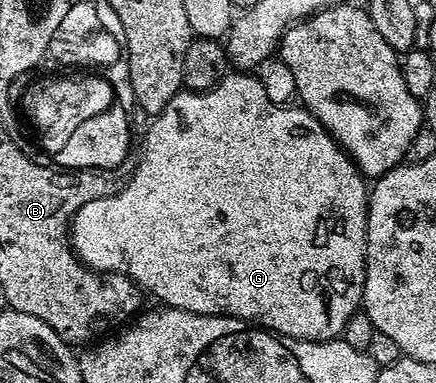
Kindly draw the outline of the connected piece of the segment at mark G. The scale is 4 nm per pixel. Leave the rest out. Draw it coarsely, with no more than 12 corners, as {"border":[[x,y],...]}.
{"border":[[247,71],[70,234],[172,309],[336,340],[369,185]]}

